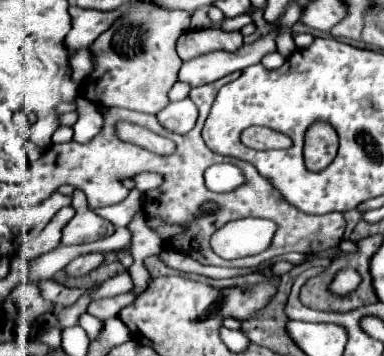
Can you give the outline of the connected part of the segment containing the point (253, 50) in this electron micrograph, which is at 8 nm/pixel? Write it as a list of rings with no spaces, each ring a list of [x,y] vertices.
[[[273,30],[261,38],[257,38],[249,46],[241,46],[237,52],[209,52],[205,56],[197,56],[193,60],[183,62],[179,70],[179,80],[191,86],[203,86],[215,82],[235,70],[247,68],[251,64],[259,64],[261,58],[269,52],[275,52],[275,38],[279,30]]]

